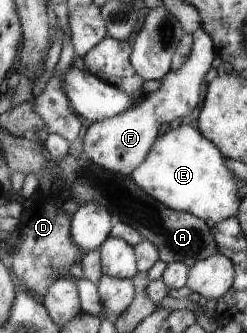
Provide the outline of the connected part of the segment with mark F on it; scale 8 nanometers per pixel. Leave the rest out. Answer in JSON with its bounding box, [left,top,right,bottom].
[82,26,216,177]

